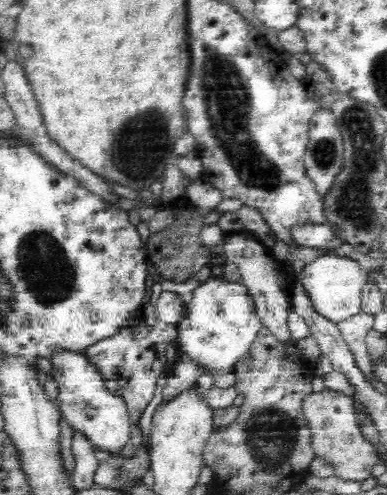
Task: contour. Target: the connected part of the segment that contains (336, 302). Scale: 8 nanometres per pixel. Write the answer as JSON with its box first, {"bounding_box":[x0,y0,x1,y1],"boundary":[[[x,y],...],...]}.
{"bounding_box":[298,254,368,323],"boundary":[[[324,254],[308,263],[303,271],[299,271],[298,282],[307,294],[311,309],[323,319],[331,323],[339,323],[361,311],[361,295],[368,277],[361,265],[349,256]]]}

